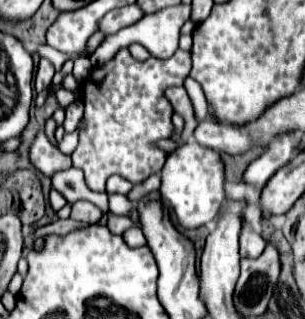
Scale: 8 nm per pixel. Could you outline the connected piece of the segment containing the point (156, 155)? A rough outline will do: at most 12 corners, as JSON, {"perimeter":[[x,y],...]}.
{"perimeter":[[121,49],[83,83],[71,153],[91,191],[161,171],[191,53]]}

